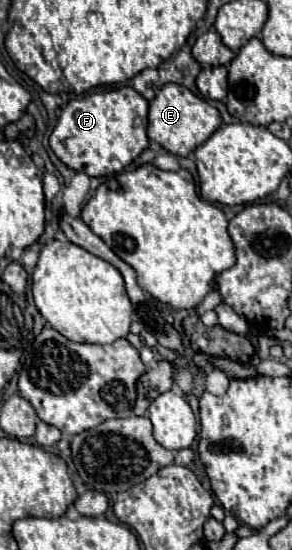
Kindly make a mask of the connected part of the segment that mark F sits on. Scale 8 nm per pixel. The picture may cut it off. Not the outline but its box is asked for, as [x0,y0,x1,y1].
[49,86,149,178]

